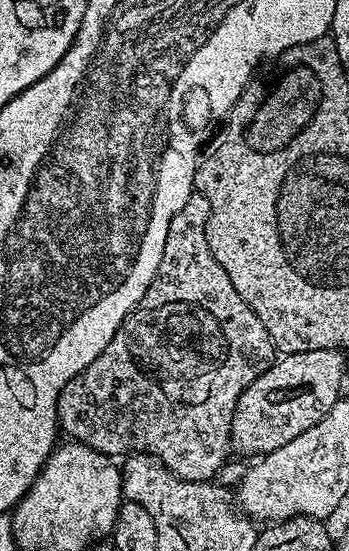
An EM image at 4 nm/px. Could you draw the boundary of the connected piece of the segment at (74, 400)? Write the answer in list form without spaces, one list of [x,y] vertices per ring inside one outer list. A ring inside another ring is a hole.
[[[192,192],[189,200],[185,200],[185,208],[181,208],[181,212],[177,212],[177,216],[173,216],[169,236],[165,240],[163,259],[157,268],[154,280],[151,281],[145,292],[145,296],[141,296],[141,300],[129,312],[129,316],[121,324],[121,328],[117,328],[113,340],[109,340],[105,352],[101,352],[101,356],[97,356],[97,360],[93,360],[93,364],[89,364],[89,368],[85,368],[85,372],[81,372],[73,380],[69,380],[69,384],[65,384],[55,409],[58,425],[61,427],[62,433],[63,430],[67,433],[68,439],[83,442],[89,448],[99,450],[108,456],[148,454],[157,459],[169,472],[173,472],[173,476],[190,482],[209,482],[216,477],[214,474],[222,468],[223,461],[227,458],[227,450],[232,449],[233,412],[237,408],[237,402],[241,400],[241,392],[245,392],[245,388],[249,388],[249,384],[253,384],[253,380],[257,380],[257,376],[261,376],[261,372],[265,372],[271,367],[272,362],[277,358],[275,345],[271,343],[269,332],[265,332],[265,324],[261,324],[261,320],[257,320],[257,312],[253,312],[253,308],[249,308],[249,304],[245,304],[245,300],[241,300],[241,296],[237,296],[237,288],[233,288],[229,276],[225,276],[225,268],[221,268],[221,264],[217,264],[217,260],[213,260],[213,252],[209,252],[207,225],[210,211],[209,200],[205,200],[205,196],[201,193]]]

